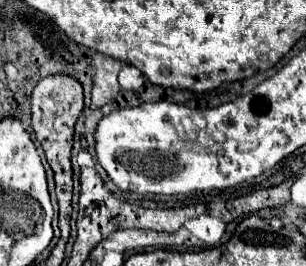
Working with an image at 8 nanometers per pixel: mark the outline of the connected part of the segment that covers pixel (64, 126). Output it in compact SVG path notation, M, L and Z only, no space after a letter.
M48 75L40 79L40 83L36 83L30 95L30 105L32 105L32 129L46 153L54 177L72 177L70 151L72 151L74 123L84 107L82 85L68 75Z

